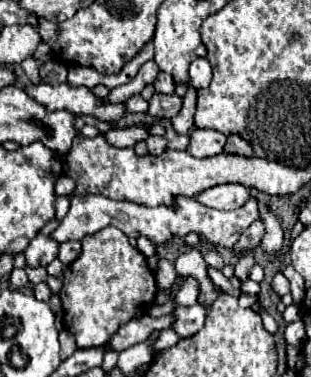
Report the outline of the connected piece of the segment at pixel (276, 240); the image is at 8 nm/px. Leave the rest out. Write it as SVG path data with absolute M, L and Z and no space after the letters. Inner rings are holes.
M258 203L258 205L260 205L260 217L266 223L266 233L264 233L262 241L260 241L260 247L266 253L274 255L282 247L282 227L280 227L278 219L270 213L270 209L266 205L262 205L262 203Z

